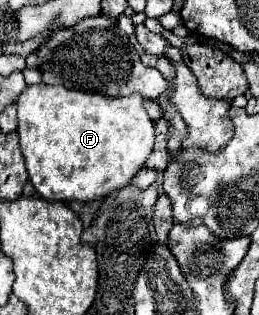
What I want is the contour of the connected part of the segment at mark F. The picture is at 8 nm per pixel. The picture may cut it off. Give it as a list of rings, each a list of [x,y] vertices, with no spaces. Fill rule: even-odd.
[[[40,83],[26,87],[16,105],[20,149],[26,161],[28,179],[34,185],[36,193],[46,201],[102,201],[112,191],[126,187],[152,153],[154,121],[144,109],[144,99],[136,93],[132,97],[118,99]]]

